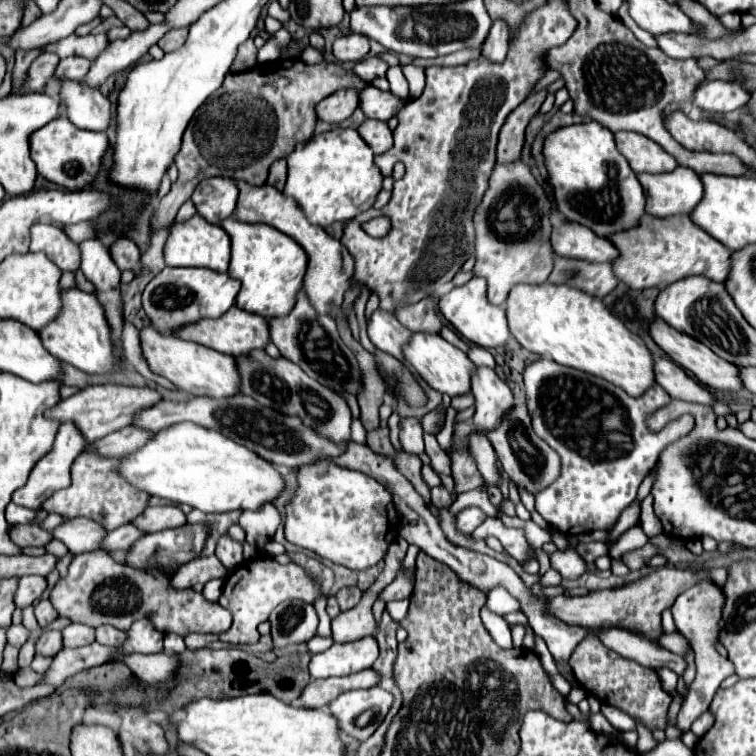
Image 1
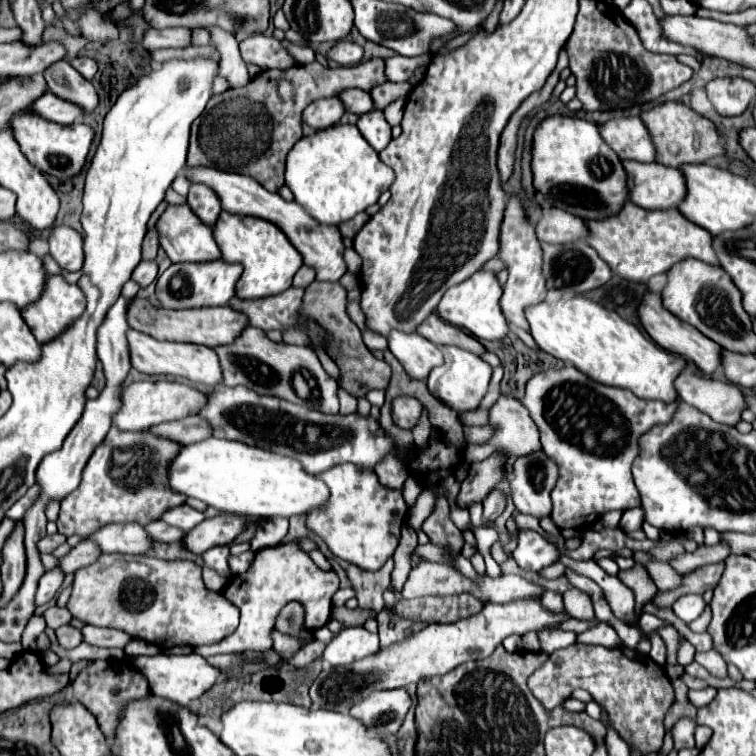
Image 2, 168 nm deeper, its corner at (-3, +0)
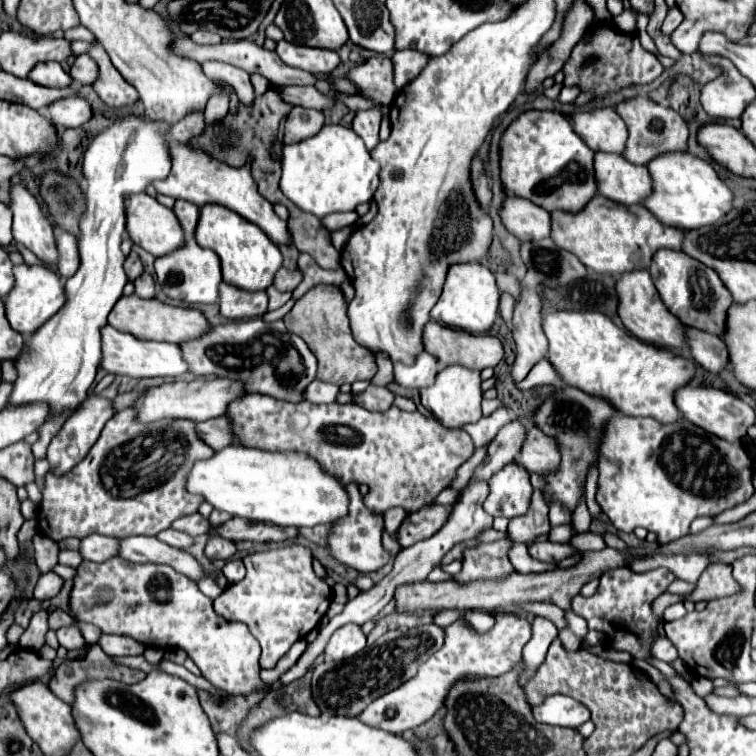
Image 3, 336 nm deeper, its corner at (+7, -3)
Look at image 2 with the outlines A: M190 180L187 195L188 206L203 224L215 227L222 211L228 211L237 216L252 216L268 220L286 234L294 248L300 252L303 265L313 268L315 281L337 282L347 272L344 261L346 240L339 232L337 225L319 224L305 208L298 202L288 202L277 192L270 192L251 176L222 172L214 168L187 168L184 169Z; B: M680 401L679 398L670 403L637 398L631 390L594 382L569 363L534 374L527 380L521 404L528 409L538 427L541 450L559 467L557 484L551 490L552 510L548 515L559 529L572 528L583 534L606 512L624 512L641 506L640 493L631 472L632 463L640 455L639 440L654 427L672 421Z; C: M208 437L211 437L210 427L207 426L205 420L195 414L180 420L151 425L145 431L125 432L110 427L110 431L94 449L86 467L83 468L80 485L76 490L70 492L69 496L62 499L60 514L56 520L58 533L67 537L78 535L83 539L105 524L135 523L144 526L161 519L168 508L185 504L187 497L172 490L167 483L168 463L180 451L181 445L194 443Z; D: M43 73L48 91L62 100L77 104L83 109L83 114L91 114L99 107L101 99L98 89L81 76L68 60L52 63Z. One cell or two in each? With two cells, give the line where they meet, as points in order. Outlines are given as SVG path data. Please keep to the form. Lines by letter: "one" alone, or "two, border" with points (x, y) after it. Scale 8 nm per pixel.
A: two, border (191, 183), (206, 183), (217, 194), (223, 210)
B: one
C: two, border (145, 431), (163, 437), (181, 444)
D: one

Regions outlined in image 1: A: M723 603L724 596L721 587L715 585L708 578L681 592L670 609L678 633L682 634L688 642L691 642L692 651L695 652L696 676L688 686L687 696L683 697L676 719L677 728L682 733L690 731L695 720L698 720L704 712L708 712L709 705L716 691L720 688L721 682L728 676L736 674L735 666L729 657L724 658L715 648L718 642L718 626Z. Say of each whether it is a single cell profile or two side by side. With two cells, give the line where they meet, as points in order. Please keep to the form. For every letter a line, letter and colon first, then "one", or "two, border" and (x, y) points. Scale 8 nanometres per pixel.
A: one

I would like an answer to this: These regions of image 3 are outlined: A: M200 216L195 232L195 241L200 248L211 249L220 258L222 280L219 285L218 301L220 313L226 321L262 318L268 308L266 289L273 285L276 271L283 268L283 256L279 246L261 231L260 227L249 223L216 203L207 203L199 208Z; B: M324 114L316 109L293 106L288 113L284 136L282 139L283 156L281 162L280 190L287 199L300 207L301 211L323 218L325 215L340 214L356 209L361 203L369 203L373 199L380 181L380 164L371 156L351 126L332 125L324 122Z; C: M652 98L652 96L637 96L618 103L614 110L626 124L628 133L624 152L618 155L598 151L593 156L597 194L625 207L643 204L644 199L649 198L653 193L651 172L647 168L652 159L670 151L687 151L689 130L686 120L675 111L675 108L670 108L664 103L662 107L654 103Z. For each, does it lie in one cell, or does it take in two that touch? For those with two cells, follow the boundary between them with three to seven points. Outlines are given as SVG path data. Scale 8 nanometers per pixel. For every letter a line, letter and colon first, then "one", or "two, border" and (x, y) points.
A: two, border (223, 280), (241, 289), (264, 290)
B: two, border (325, 124), (312, 136), (283, 146)
C: two, border (620, 157), (626, 158), (634, 164), (646, 166)

